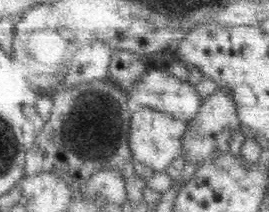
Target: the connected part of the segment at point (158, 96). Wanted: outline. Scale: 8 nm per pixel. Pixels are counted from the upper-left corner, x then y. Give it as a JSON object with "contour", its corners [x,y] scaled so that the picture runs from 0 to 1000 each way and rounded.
{"contour":[[[569,307],[524,368],[476,439],[491,505],[569,505],[688,580],[732,547],[755,462],[721,396],[669,382],[595,307]]]}

